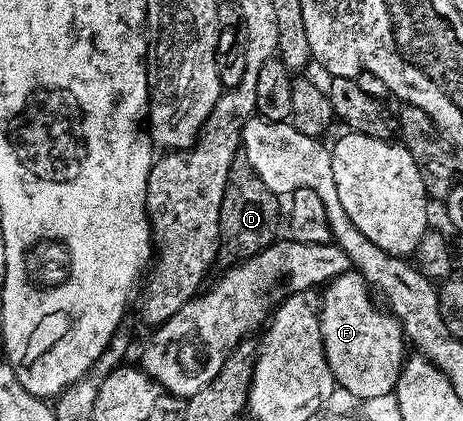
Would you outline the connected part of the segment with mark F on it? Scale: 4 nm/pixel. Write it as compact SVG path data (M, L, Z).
M357 270L340 274L325 285L324 291L320 296L318 317L324 354L335 385L341 391L343 388L348 395L359 396L366 402L373 402L379 394L393 392L398 386L402 361L408 355L401 324L389 311L381 312L370 301L371 285Z

